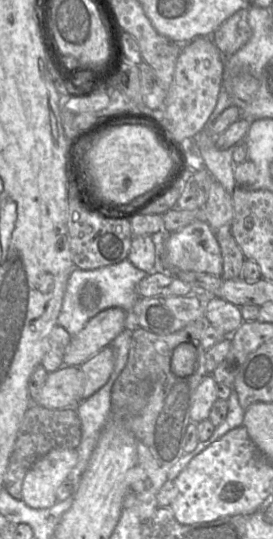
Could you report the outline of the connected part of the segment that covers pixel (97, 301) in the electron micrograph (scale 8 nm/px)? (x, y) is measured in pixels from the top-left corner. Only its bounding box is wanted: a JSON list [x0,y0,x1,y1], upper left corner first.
[57,259,156,337]

